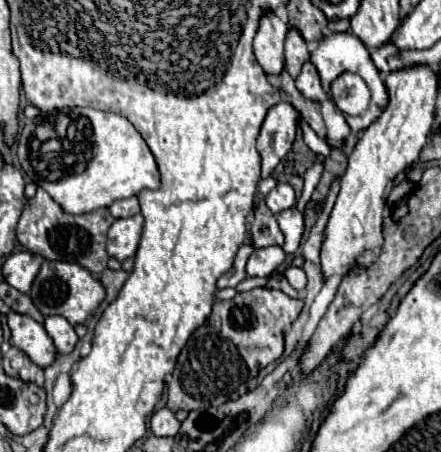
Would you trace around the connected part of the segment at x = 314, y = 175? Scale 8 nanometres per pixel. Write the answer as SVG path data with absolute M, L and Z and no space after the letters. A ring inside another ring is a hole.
M317 163L317 165L312 165L303 176L304 187L302 195L297 203L297 209L303 214L306 204L311 199L312 193L314 192L317 184L319 183L323 169L324 163Z

